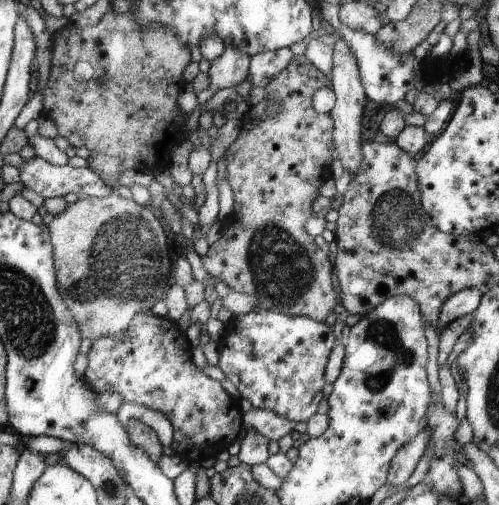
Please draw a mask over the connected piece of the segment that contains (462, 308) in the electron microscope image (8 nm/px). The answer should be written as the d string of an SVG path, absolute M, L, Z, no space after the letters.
M474 288L460 290L451 295L442 306L439 313L437 333L440 334L452 321L473 311L480 305L481 293Z

